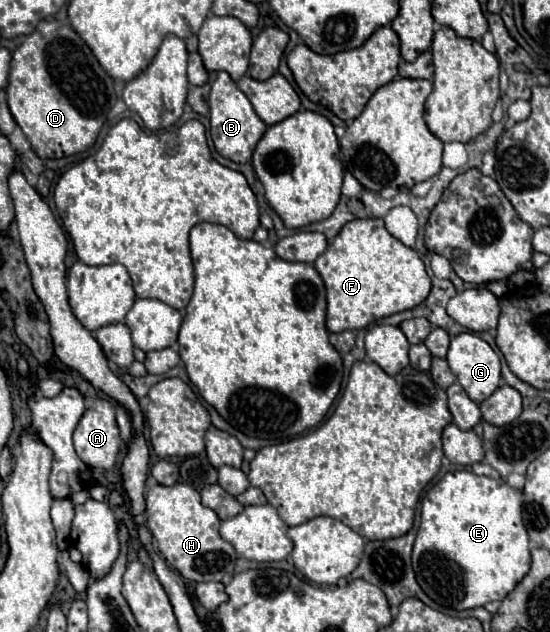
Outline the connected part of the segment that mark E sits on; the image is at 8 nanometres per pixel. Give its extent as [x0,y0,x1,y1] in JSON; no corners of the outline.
[411,471,531,609]

